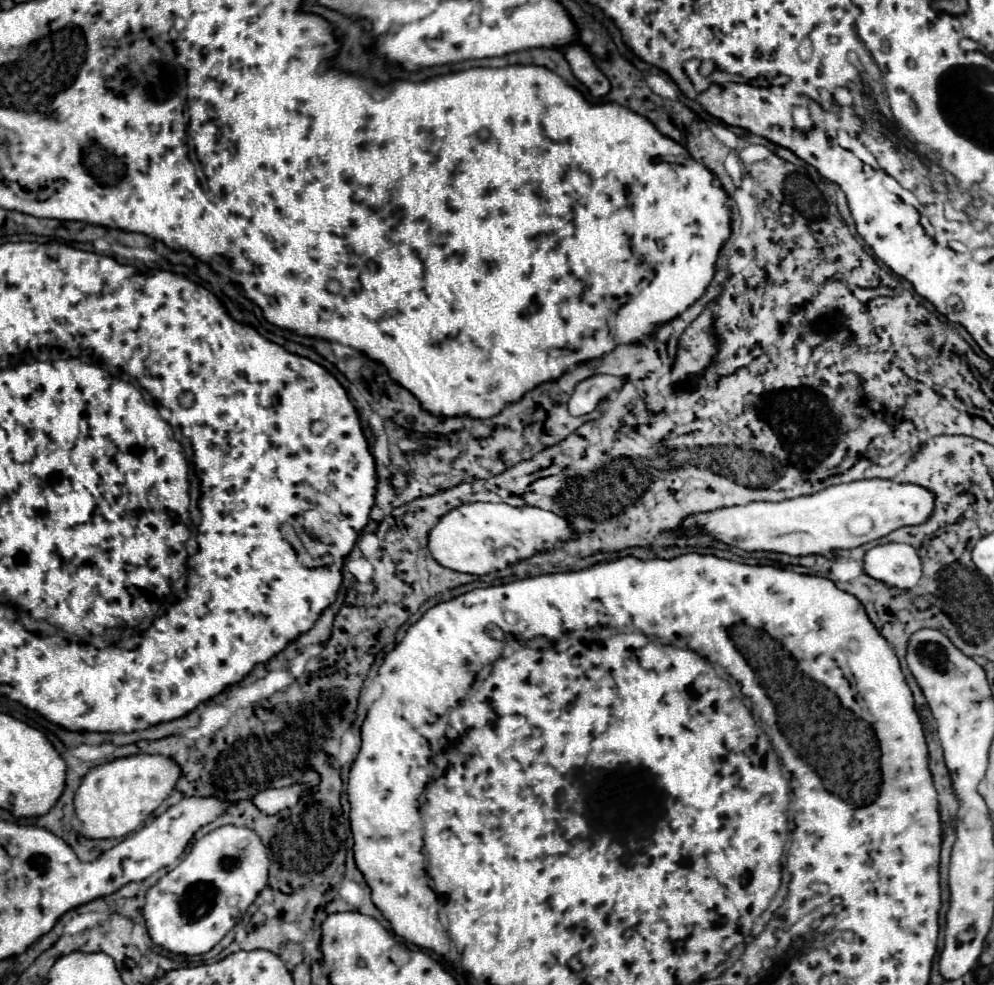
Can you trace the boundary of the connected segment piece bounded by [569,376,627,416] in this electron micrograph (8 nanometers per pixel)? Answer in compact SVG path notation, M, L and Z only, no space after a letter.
M593 376L589 380L583 380L569 400L569 414L583 416L593 412L605 398L609 398L613 392L619 392L625 382L625 378L617 376Z

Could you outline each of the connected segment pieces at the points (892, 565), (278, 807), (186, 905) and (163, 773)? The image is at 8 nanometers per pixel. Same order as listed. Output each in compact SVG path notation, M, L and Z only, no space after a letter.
M883 544L865 554L865 574L889 588L911 590L921 578L921 558L909 544Z
M289 786L289 788L269 788L257 792L251 802L263 812L263 814L279 814L281 810L293 806L301 798L301 786Z
M221 826L209 834L205 834L201 840L197 840L191 848L191 852L179 862L177 868L167 872L145 896L145 908L143 916L147 922L149 936L155 944L163 946L169 952L175 954L205 954L209 952L245 914L249 904L257 898L257 894L267 884L267 870L269 870L269 858L265 854L265 846L257 834L249 828L237 828L237 826Z
M135 754L91 768L75 792L75 814L83 824L81 834L87 838L125 838L173 792L177 778L181 778L181 766L161 754Z

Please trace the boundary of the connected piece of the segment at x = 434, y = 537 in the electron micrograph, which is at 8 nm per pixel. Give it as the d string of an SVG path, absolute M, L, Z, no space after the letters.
M473 502L447 512L437 522L429 534L429 550L433 558L449 570L485 576L497 570L505 570L535 554L557 550L563 542L573 538L577 538L573 526L549 510L533 506L513 508L509 504Z

